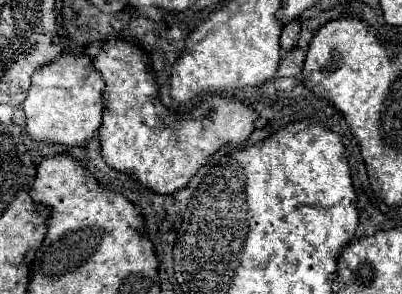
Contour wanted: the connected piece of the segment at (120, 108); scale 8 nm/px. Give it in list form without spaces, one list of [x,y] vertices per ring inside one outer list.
[[[109,39],[103,51],[93,59],[95,69],[103,75],[103,125],[99,129],[103,161],[121,173],[133,173],[139,183],[159,195],[171,195],[183,189],[193,175],[227,143],[241,145],[253,131],[255,113],[239,101],[211,97],[201,101],[187,117],[189,123],[179,123],[159,101],[155,75],[147,57],[137,45],[123,39]]]

